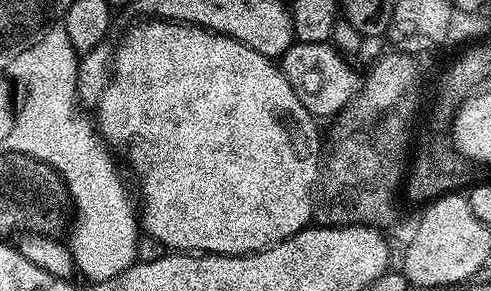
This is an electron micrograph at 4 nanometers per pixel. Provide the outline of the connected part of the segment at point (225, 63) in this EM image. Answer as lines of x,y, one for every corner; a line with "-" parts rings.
147,19
144,25
135,25
123,37
123,42
113,55
111,82
105,87
105,95
97,103
97,127
108,142
127,149
127,157
139,176
139,185
143,188
141,201
141,225
155,241
160,241
171,251
198,251
199,253
224,253
230,257
244,257
247,253
260,253
271,245
289,239
294,233
308,228
313,221
311,188
316,188
321,156
321,135
316,118
312,117
301,99
289,87
282,68
272,58
253,51
242,45
236,37
226,37
201,29
198,25
184,25
178,21
160,21

